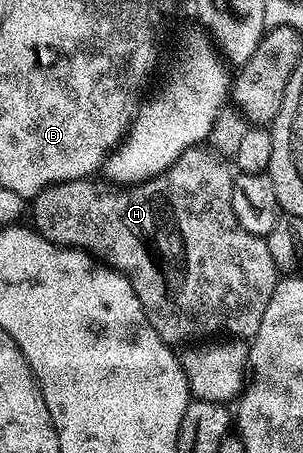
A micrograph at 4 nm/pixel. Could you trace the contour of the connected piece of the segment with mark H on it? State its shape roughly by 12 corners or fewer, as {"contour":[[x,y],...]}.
{"contour":[[210,148],[62,181],[35,232],[129,279],[172,347],[254,338],[281,280]]}

